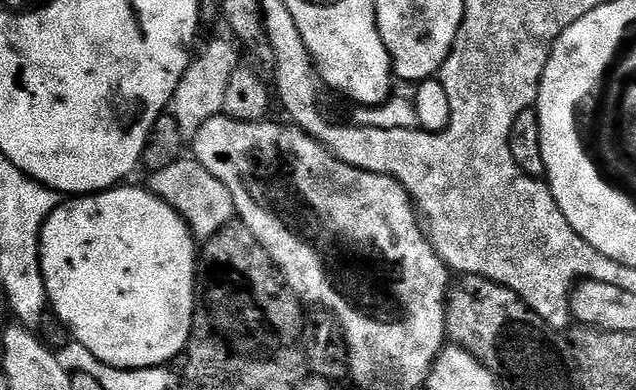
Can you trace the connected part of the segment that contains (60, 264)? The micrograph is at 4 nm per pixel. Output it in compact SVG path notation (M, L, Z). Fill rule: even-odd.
M118 185L116 187L110 187L108 191L99 191L91 195L73 197L65 201L69 203L62 202L54 209L47 217L47 221L41 230L41 268L43 269L43 281L47 285L49 307L51 308L52 314L54 311L69 326L69 331L73 334L70 336L76 342L85 345L87 349L91 349L91 353L95 353L95 357L99 357L99 361L106 363L109 367L122 367L124 371L141 371L144 367L165 367L166 365L172 364L180 356L181 352L185 350L185 346L189 340L189 334L193 328L193 309L197 306L197 261L199 258L199 247L189 231L189 226L185 224L183 217L179 217L179 213L175 213L175 209L171 209L171 205L167 205L158 195L154 195L152 191L146 189L144 186L141 186L142 188L125 186L129 185Z

